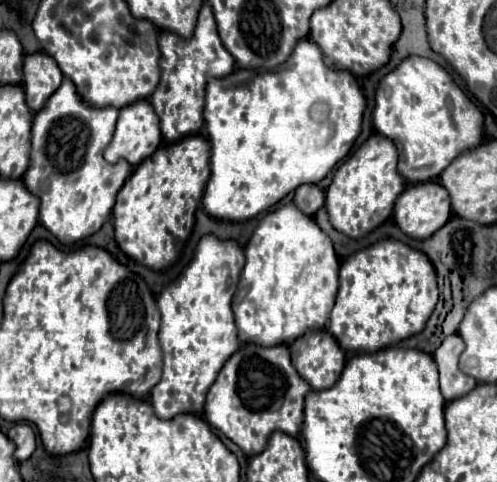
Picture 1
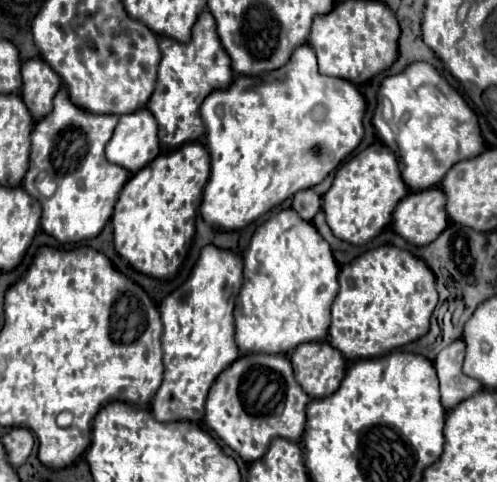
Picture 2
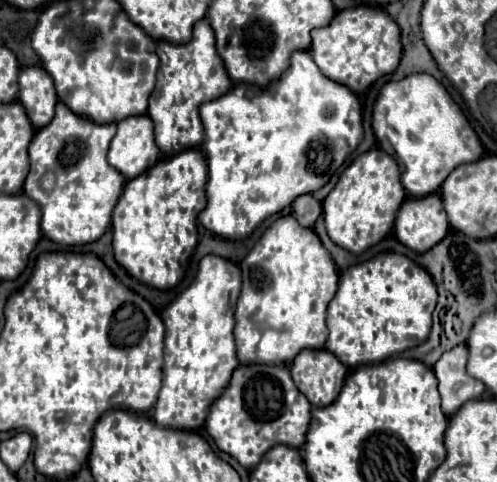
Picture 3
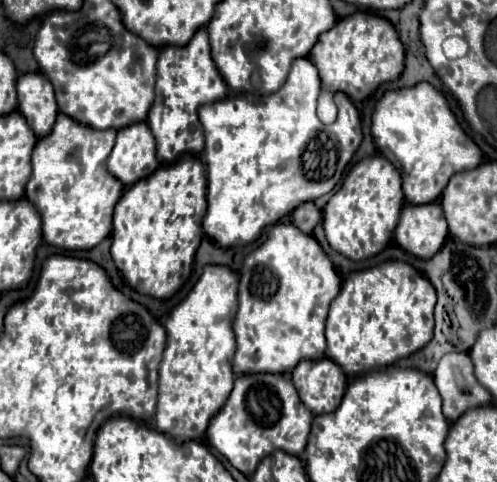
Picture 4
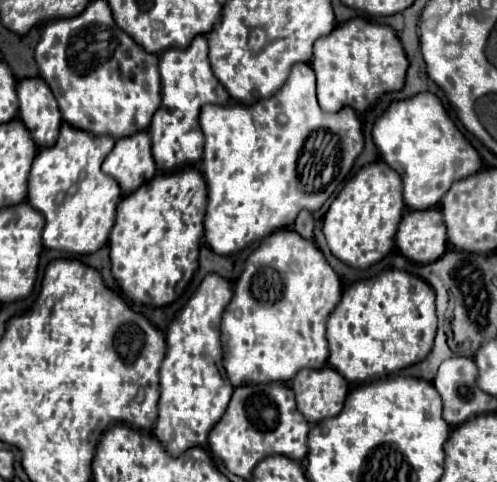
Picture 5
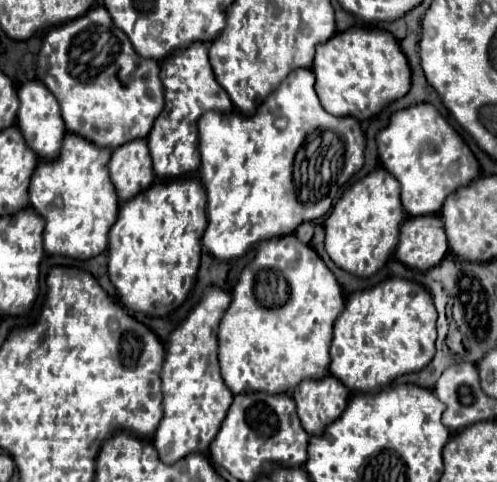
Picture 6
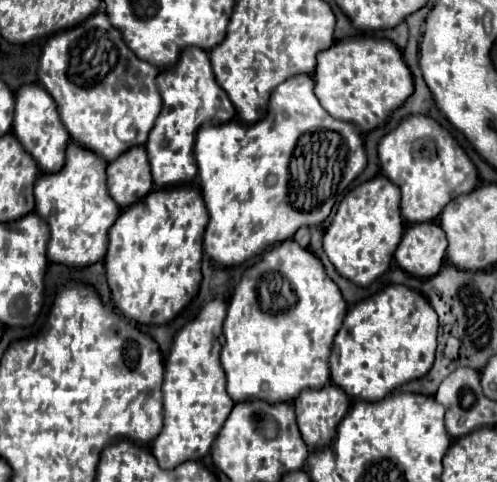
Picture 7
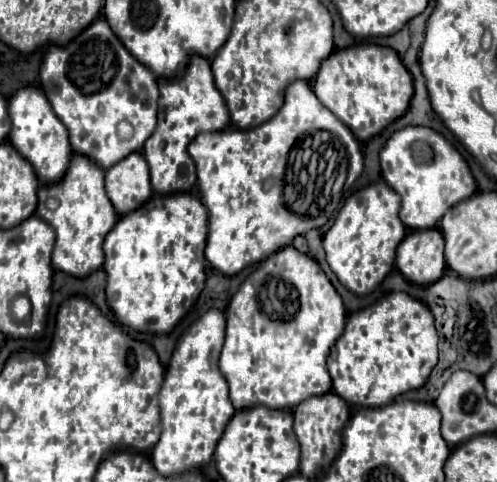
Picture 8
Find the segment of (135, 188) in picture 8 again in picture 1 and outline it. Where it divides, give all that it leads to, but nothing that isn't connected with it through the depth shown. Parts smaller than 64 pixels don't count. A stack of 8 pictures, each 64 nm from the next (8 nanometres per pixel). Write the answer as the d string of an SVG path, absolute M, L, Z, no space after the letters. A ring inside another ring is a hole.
M136 100L118 110L116 134L112 144L106 148L104 158L112 164L118 158L128 160L132 166L140 164L144 158L160 146L162 132L160 120L148 100Z

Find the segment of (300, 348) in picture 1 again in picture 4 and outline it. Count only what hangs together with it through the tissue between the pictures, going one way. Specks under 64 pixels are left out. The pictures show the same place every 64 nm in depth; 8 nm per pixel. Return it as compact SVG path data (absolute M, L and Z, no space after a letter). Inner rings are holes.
M330 358L300 360L292 370L292 382L312 414L324 414L338 408L348 376Z

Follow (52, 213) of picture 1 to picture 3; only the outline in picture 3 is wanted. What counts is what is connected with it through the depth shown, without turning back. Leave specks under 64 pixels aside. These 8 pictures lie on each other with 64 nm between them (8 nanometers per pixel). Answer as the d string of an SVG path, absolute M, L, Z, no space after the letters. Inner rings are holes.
M56 104L56 114L50 120L50 124L38 128L38 132L32 138L30 144L30 174L24 182L24 194L30 196L32 200L36 200L42 208L42 234L62 246L78 246L78 244L88 244L98 240L106 228L110 226L110 216L112 210L120 198L120 192L126 184L124 176L120 176L120 172L116 172L116 168L112 168L106 162L106 152L108 152L108 144L116 134L116 122L108 122L108 124L96 124L92 120L88 120L86 116L76 116L74 112L68 112L68 108L64 108L64 104ZM52 172L56 178L56 186L50 194L46 194L40 186L38 180L46 174Z

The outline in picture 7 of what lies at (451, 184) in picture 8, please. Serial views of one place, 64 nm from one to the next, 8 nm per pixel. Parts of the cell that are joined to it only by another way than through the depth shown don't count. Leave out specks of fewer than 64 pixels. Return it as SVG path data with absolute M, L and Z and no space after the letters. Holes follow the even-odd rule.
M410 114L378 144L380 168L402 190L402 216L406 222L430 222L460 194L478 186L478 172L456 138L430 114Z

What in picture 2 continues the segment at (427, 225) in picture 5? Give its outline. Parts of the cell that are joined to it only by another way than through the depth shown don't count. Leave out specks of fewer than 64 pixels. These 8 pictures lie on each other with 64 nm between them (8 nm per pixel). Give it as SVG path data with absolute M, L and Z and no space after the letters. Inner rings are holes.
M440 188L408 192L394 210L394 230L416 246L430 244L448 226L446 196Z

